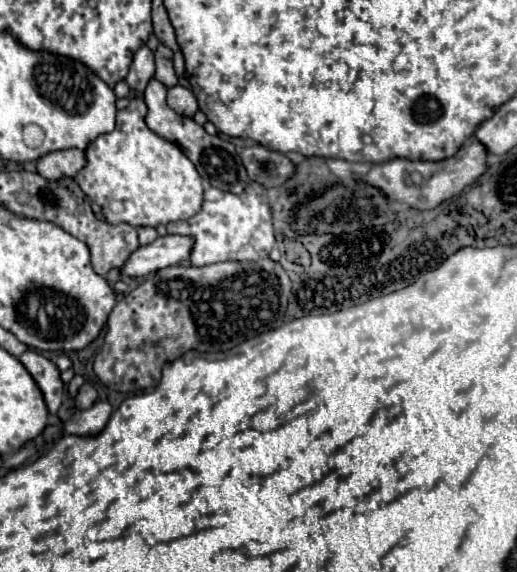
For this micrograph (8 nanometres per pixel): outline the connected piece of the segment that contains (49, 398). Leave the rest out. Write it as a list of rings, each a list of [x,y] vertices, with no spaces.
[[[33,349],[23,352],[19,362],[27,368],[27,372],[33,376],[33,380],[39,386],[39,390],[43,392],[43,398],[45,398],[49,414],[55,416],[59,406],[61,406],[61,402],[63,402],[63,396],[65,396],[65,386],[63,386],[63,382],[59,378],[57,366]]]

